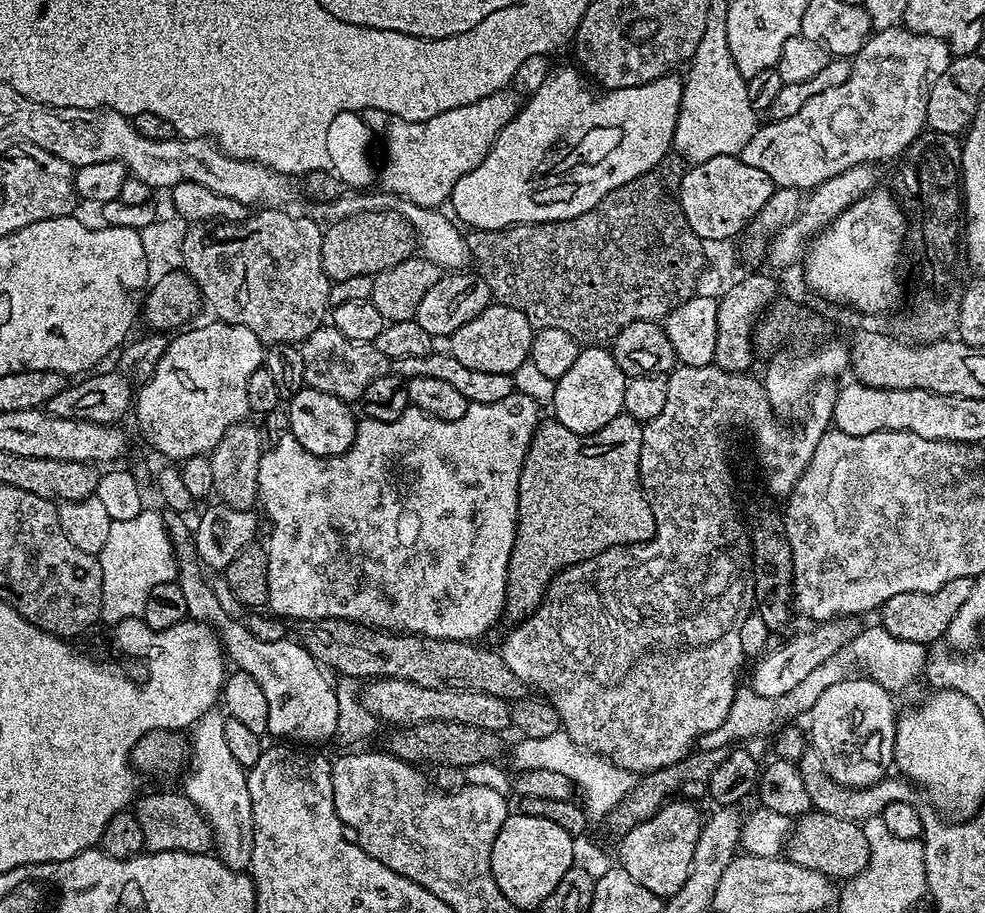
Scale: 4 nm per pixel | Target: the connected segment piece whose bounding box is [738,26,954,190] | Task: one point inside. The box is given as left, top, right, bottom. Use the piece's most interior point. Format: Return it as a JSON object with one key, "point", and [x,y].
{"point":[879,111]}

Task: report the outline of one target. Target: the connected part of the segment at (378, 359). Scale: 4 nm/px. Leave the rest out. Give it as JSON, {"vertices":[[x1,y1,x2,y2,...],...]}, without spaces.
{"vertices":[[322,326,314,330,314,334,310,334,299,345,299,349,302,354,302,367,306,369,305,385,314,390,322,390,322,394,334,394,334,398,339,400,359,401,362,390,366,390,366,386,374,382,374,378,382,378,390,372,390,362,386,354,382,354,382,350,378,350,375,343,354,342,346,338,346,334,342,334,337,328,331,326]]}

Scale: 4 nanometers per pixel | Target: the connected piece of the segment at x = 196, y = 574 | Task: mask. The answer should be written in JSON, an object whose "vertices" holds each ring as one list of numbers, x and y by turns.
{"vertices":[[168,509,161,516,171,539,172,549,175,550,175,583,185,595,188,617,215,629,229,663,239,671,250,674,265,691,266,704,269,707,269,735,288,742,322,742,330,737,333,739,337,735,340,706,335,687,326,678,327,673,323,667,299,641,287,637,275,642,261,640,249,631,247,625,228,616,216,596,215,587,204,578,206,574,197,558,194,534,191,525,185,521,187,519,181,513]]}

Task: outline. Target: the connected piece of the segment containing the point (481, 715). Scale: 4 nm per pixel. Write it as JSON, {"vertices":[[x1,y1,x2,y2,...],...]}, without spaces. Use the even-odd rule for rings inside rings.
{"vertices":[[376,678,365,684,362,688,362,701,366,710,376,716,377,721,384,723,385,720,389,726,426,723,429,720,454,720,499,734,512,728,511,703,496,698,494,694,455,692,453,688,427,688,414,682,391,678]]}

